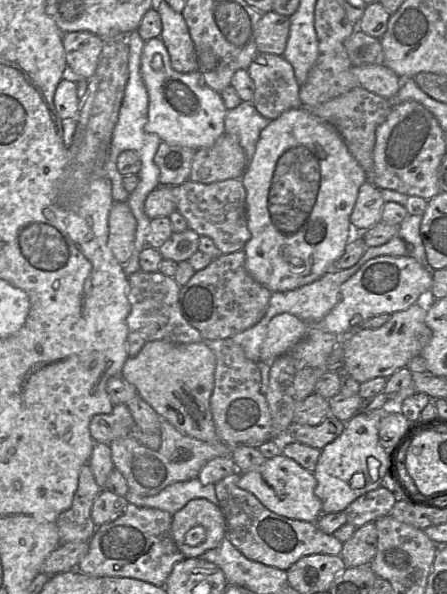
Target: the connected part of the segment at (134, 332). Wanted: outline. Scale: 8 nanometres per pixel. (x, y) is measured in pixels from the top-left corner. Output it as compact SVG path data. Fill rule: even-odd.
M139 270L128 277L127 297L130 312L126 323L128 326L127 351L130 357L136 356L150 341L162 340L179 344L204 341L200 332L182 315L179 306L180 288L173 277L168 277L159 271L146 273Z

